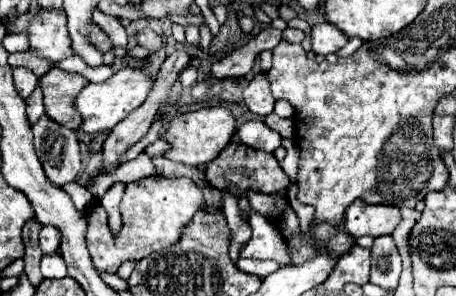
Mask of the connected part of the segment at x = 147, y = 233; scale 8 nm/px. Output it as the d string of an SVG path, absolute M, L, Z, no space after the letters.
M150 177L150 179L126 183L126 193L120 201L120 213L124 225L122 231L118 233L118 239L108 229L104 207L96 203L90 205L88 209L86 241L96 269L116 273L120 263L126 259L144 259L156 251L164 251L176 245L182 239L184 227L192 221L192 217L198 211L204 209L206 209L206 201L202 189L188 177L178 177L178 179Z

